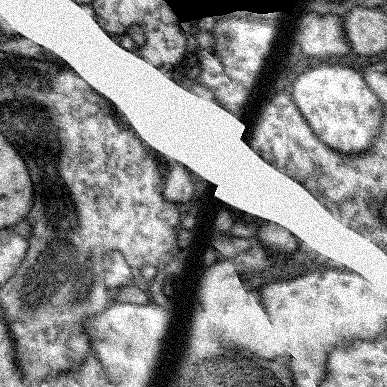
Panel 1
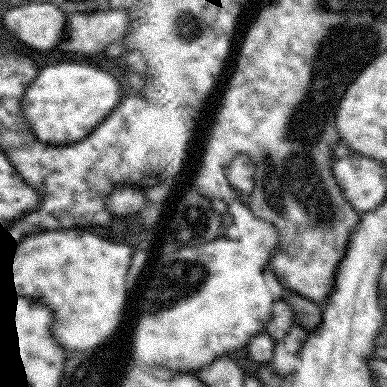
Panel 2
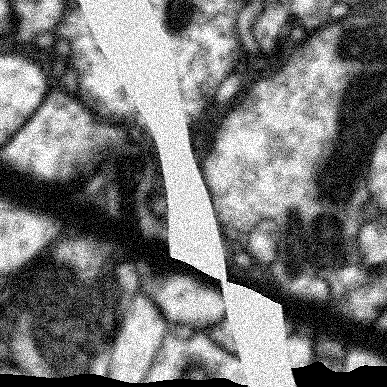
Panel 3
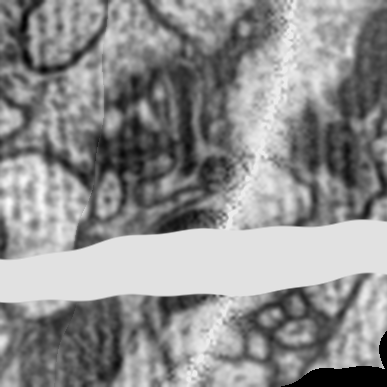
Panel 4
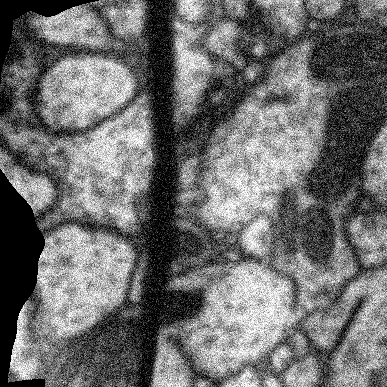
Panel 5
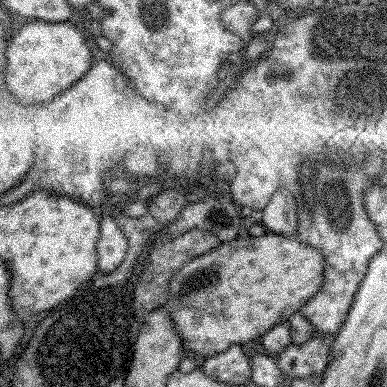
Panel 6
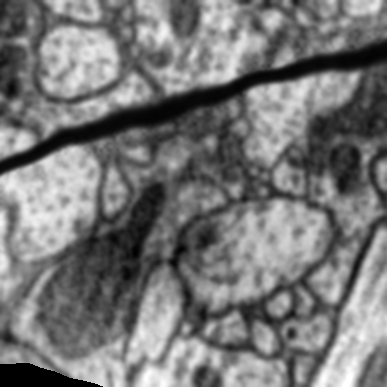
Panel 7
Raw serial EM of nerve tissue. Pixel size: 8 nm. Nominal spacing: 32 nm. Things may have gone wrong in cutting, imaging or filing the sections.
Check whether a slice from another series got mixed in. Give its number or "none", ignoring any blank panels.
none

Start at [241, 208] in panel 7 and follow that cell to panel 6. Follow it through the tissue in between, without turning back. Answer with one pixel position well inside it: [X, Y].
[262, 281]

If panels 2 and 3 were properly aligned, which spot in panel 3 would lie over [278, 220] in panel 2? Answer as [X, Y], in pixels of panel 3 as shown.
[331, 279]

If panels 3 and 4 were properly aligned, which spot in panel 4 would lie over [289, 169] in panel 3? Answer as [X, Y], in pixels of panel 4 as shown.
[306, 82]

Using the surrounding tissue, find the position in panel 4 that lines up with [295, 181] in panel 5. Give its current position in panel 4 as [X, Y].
[320, 93]

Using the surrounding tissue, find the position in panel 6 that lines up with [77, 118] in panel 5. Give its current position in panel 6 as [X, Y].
[40, 91]

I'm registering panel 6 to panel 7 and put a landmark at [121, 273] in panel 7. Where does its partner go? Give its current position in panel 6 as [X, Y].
[118, 318]

